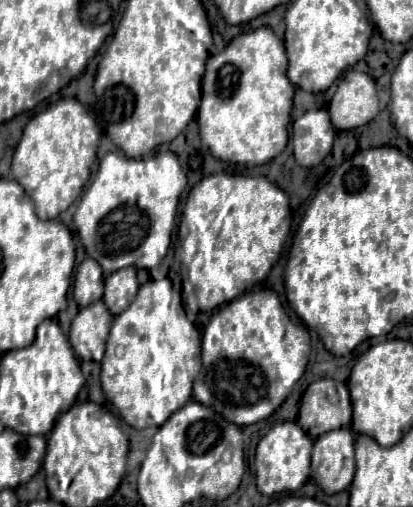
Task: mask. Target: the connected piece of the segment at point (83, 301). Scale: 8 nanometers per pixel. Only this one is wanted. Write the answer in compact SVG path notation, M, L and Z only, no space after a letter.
M85 258L77 272L75 272L75 284L73 284L73 296L75 302L83 308L95 300L101 300L103 296L103 270L95 260Z

